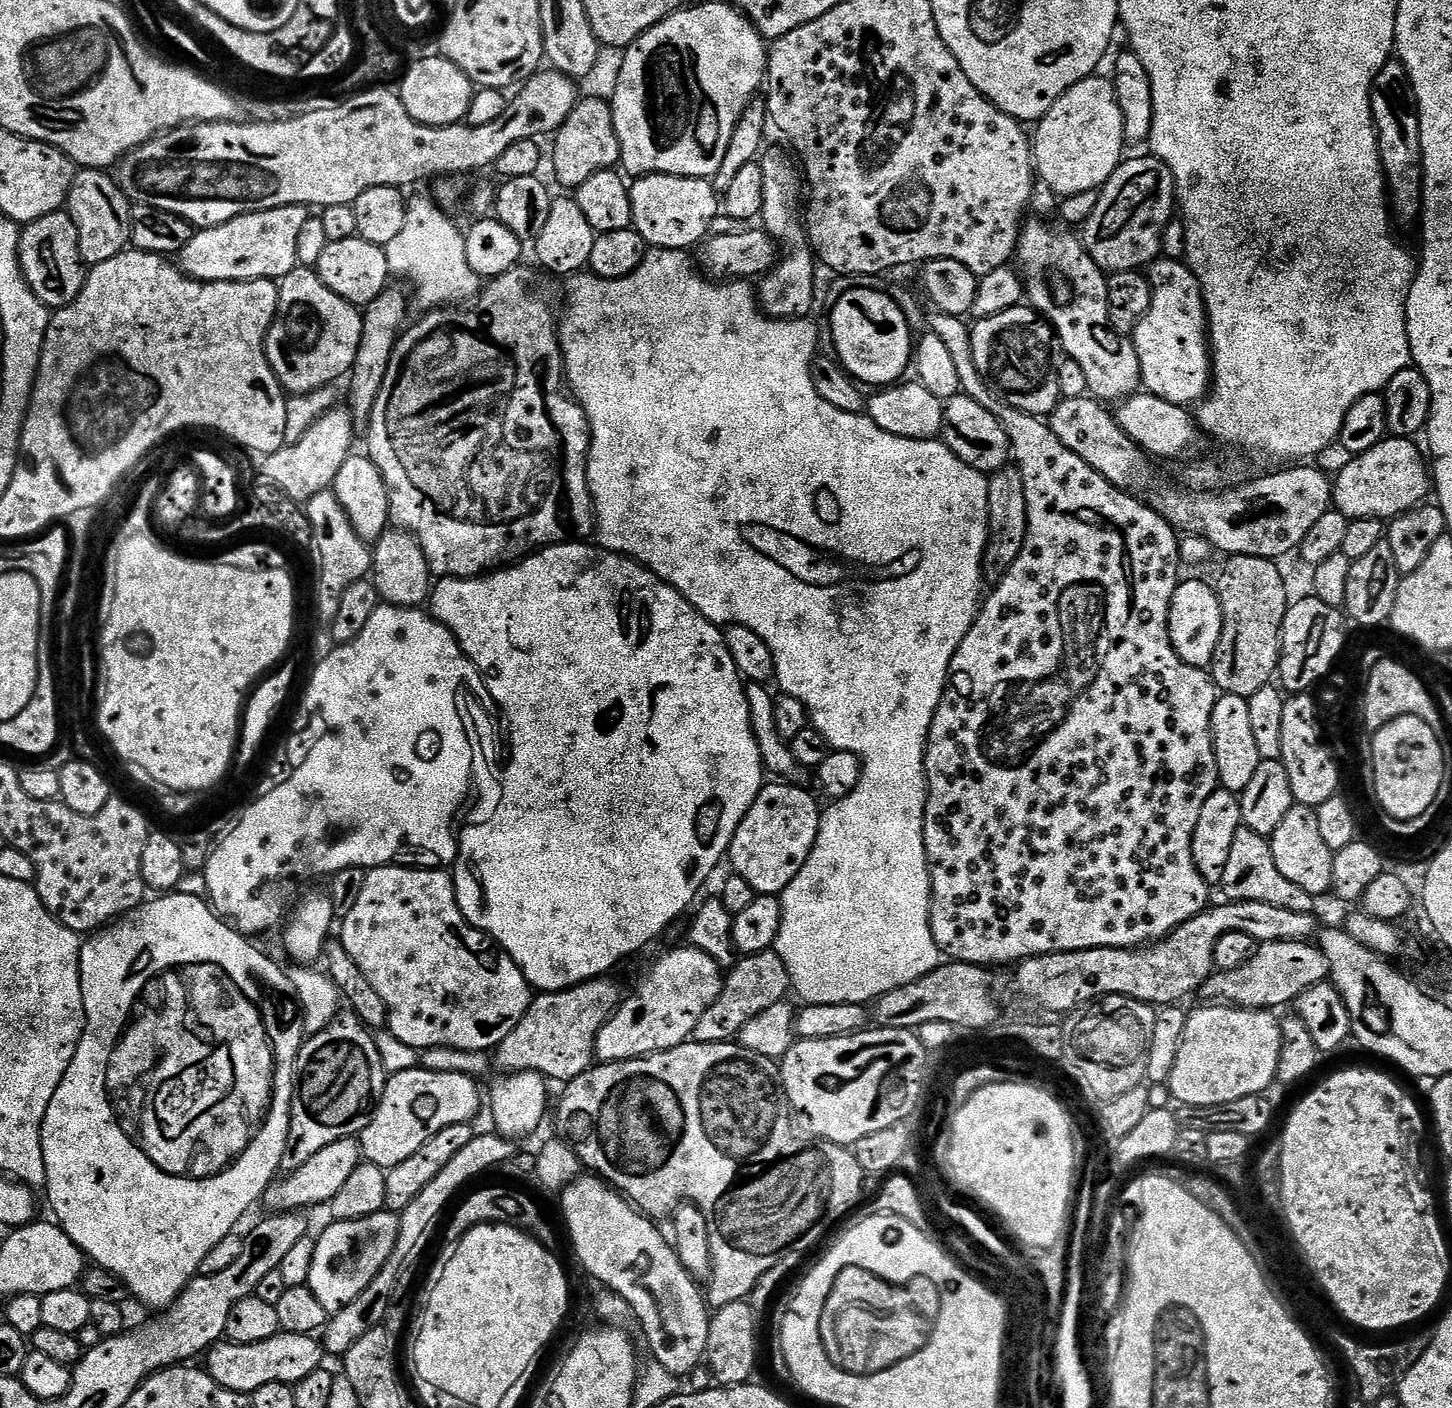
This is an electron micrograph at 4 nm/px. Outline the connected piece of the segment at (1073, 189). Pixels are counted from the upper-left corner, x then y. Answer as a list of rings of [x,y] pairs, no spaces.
[[[1093,74],[1088,76],[1082,82],[1078,82],[1074,86],[1070,86],[1070,90],[1065,92],[1057,98],[1054,106],[1050,106],[1050,110],[1043,118],[1035,125],[1036,136],[1034,132],[1034,168],[1038,173],[1039,179],[1044,180],[1044,184],[1052,192],[1057,192],[1057,197],[1063,198],[1070,194],[1082,194],[1082,190],[1099,190],[1103,188],[1104,183],[1112,177],[1114,170],[1119,164],[1122,163],[1122,157],[1125,155],[1124,148],[1126,149],[1126,141],[1124,138],[1124,131],[1122,130],[1122,110],[1118,110],[1118,98],[1116,91],[1112,85],[1111,79],[1105,78],[1103,80],[1100,74]]]

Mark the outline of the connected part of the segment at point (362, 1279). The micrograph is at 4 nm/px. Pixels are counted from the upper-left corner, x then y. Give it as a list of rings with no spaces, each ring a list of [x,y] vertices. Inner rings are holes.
[[[385,1210],[378,1214],[370,1214],[370,1218],[338,1220],[329,1223],[329,1228],[321,1236],[315,1237],[314,1262],[310,1266],[310,1278],[306,1287],[318,1298],[318,1302],[322,1302],[322,1306],[326,1306],[329,1314],[335,1314],[350,1306],[350,1302],[354,1302],[354,1298],[358,1298],[370,1286],[370,1282],[382,1270],[398,1242],[399,1224],[399,1215]]]

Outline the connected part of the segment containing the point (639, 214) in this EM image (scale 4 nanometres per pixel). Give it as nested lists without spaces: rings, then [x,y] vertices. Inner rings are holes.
[[[653,174],[633,179],[630,191],[632,227],[652,248],[695,249],[713,231],[712,223],[722,212],[721,197],[708,178]]]

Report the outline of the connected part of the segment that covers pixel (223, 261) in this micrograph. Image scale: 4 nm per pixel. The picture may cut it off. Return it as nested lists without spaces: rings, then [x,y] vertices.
[[[291,204],[274,210],[262,210],[230,218],[230,222],[213,228],[193,231],[190,242],[178,254],[181,272],[206,282],[242,282],[243,280],[274,280],[279,282],[290,270],[298,267],[298,233],[309,209]]]

